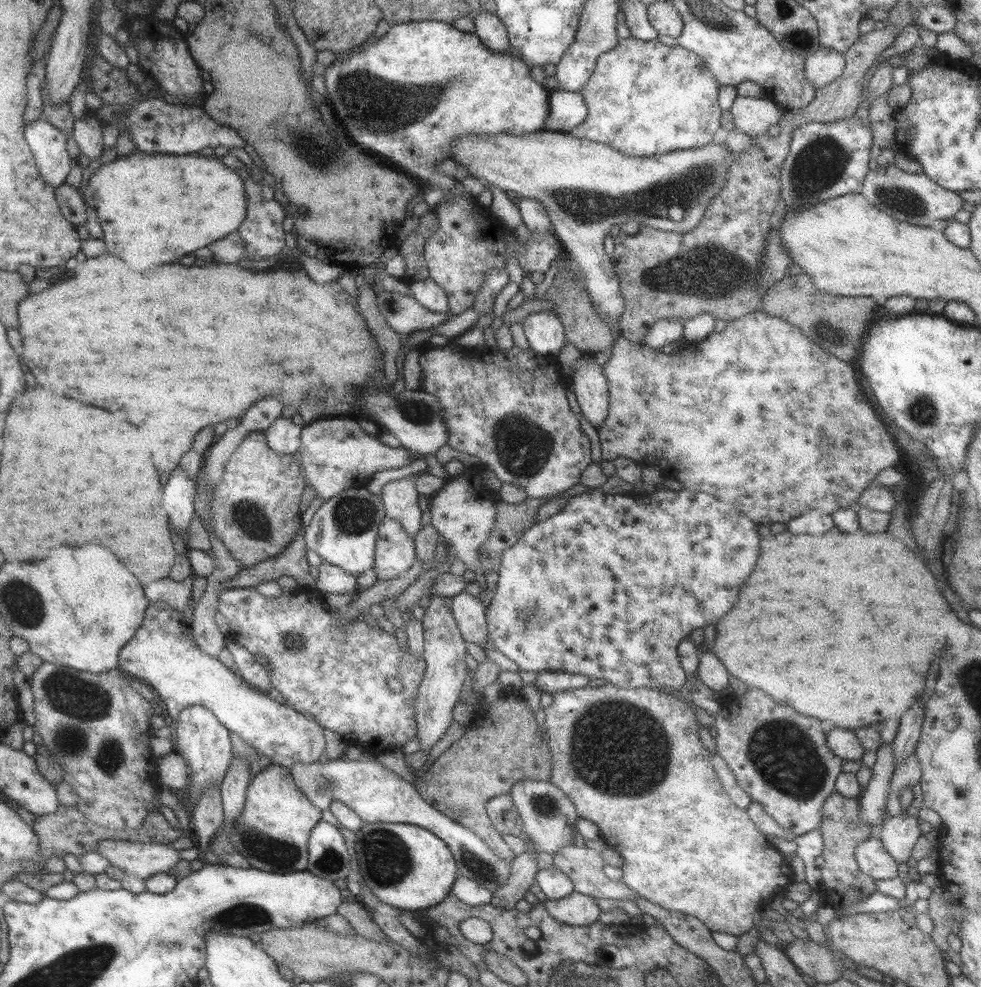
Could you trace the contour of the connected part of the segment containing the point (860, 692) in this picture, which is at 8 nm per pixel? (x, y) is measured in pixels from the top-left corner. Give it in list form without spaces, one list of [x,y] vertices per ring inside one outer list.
[[[831,528],[827,534],[815,538],[809,534],[773,534],[769,538],[761,540],[761,556],[751,572],[751,576],[745,580],[745,586],[741,590],[741,596],[737,604],[723,616],[723,620],[717,620],[715,624],[715,644],[711,651],[715,657],[723,663],[729,676],[735,676],[749,688],[761,688],[765,694],[769,694],[773,700],[779,704],[787,704],[795,708],[799,714],[811,716],[817,720],[829,720],[836,727],[855,730],[873,724],[881,723],[887,718],[900,718],[905,714],[905,710],[911,706],[911,702],[916,698],[928,695],[930,685],[925,684],[925,676],[929,670],[929,664],[935,656],[935,652],[945,644],[943,642],[943,632],[947,632],[947,622],[951,616],[949,614],[949,604],[945,602],[945,596],[941,588],[937,586],[937,580],[933,574],[925,568],[925,564],[915,558],[915,552],[905,550],[905,544],[897,542],[891,534],[887,532],[873,532],[873,534],[863,534],[861,530],[855,534],[843,534],[837,528]]]

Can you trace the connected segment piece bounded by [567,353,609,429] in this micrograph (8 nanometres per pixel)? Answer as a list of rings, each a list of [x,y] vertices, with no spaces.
[[[582,353],[583,363],[569,377],[568,386],[574,390],[577,403],[594,428],[599,428],[608,414],[608,382],[601,366],[593,363],[593,354]]]

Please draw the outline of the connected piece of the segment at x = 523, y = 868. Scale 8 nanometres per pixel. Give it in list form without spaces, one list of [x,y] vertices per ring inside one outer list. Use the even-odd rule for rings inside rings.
[[[521,834],[520,838],[526,844],[527,850],[514,856],[509,864],[511,869],[506,882],[492,892],[491,906],[500,910],[515,908],[515,903],[524,898],[538,871],[539,850],[533,846],[533,842],[527,840],[525,834]]]

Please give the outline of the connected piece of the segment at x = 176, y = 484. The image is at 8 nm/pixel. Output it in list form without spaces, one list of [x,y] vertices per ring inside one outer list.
[[[173,470],[163,486],[163,510],[167,512],[175,534],[184,544],[187,524],[194,514],[193,499],[197,494],[198,485],[198,481],[183,476],[179,470]]]

